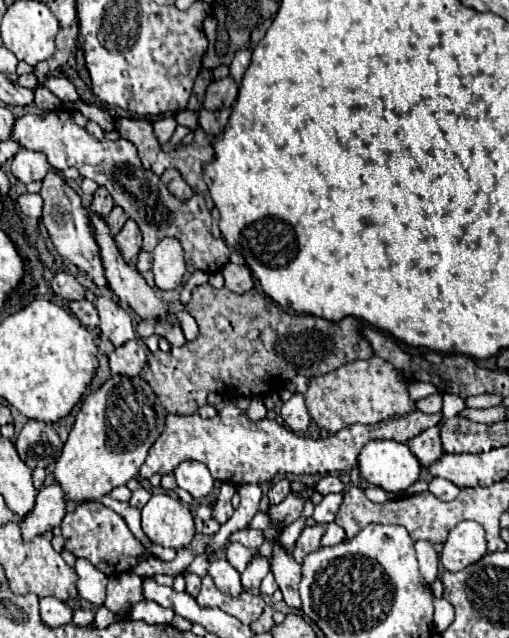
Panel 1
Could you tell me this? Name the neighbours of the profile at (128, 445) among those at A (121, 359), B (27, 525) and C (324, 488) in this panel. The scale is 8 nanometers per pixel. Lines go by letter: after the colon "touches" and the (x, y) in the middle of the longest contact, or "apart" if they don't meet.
A: touches (126, 375)
B: touches (63, 493)
C: apart

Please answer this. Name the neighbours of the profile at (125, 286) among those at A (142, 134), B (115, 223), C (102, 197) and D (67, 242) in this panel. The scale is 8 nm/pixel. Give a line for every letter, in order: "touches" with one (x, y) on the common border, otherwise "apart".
A: apart
B: touches (108, 227)
C: touches (97, 215)
D: touches (99, 249)

